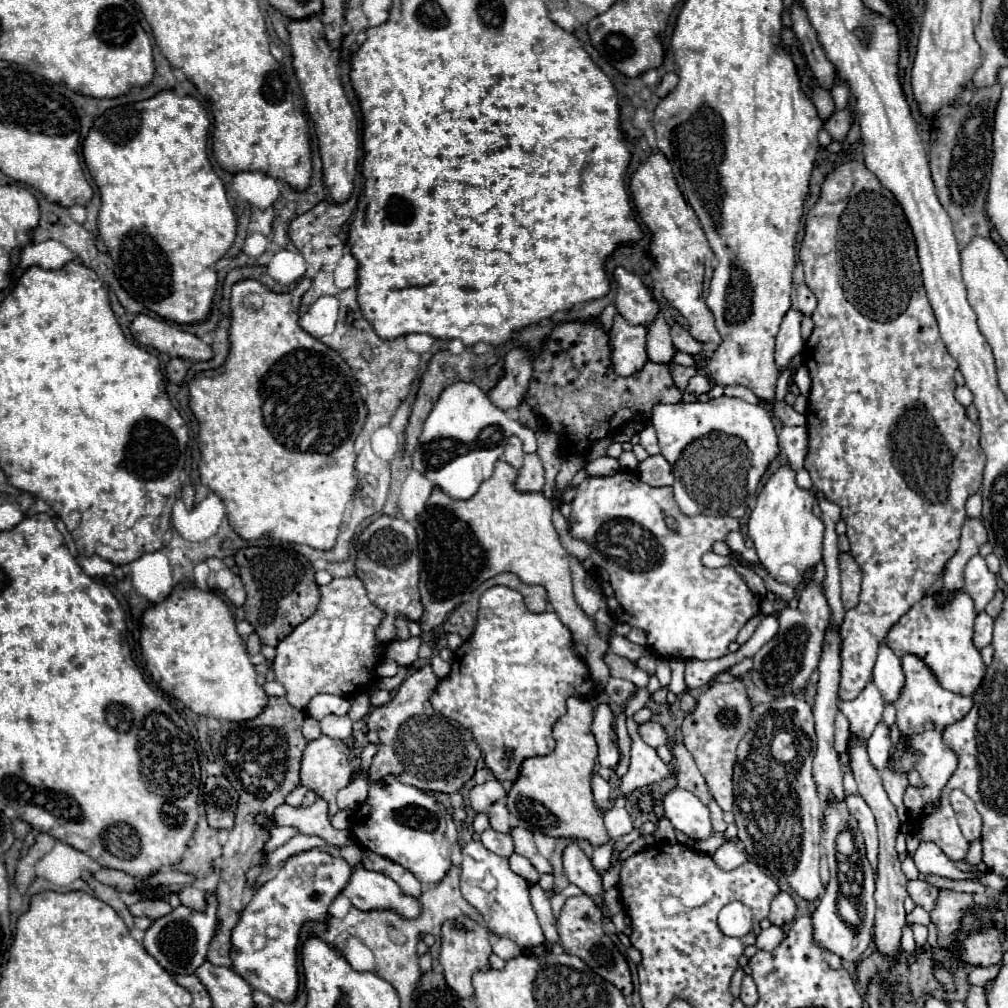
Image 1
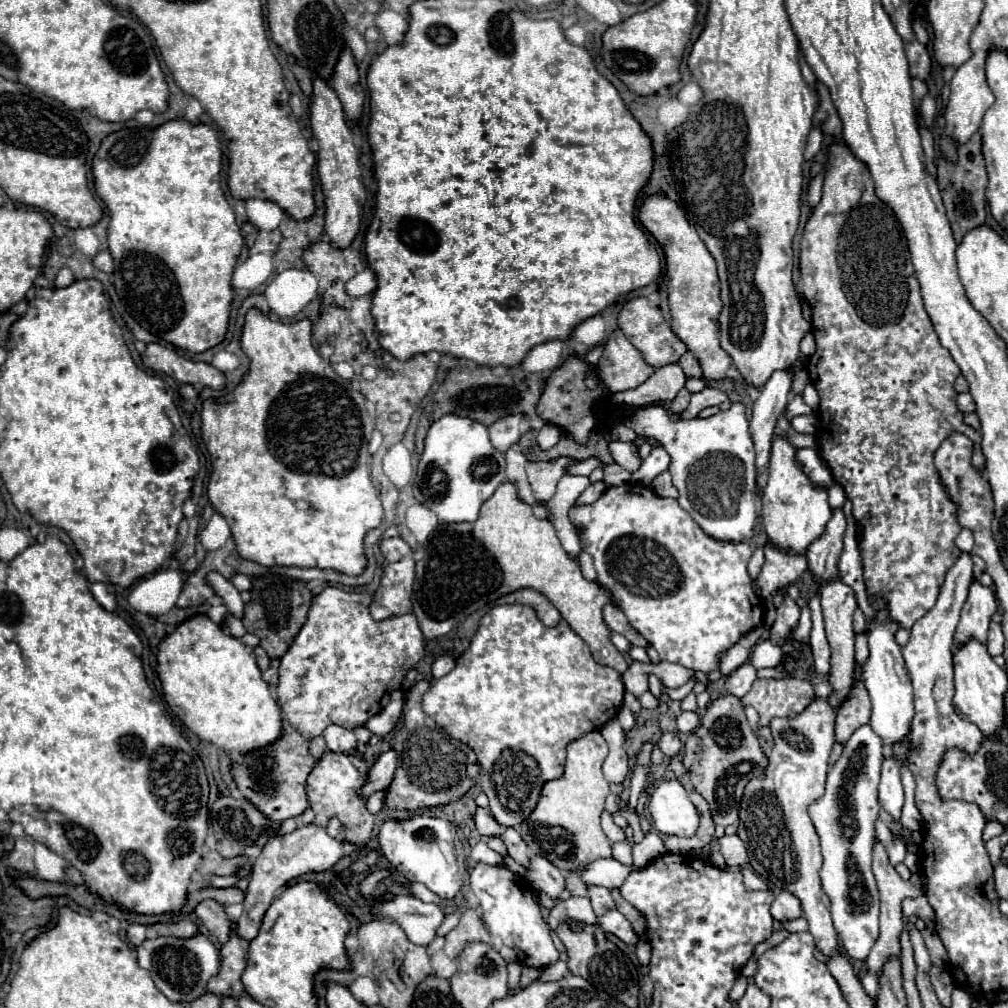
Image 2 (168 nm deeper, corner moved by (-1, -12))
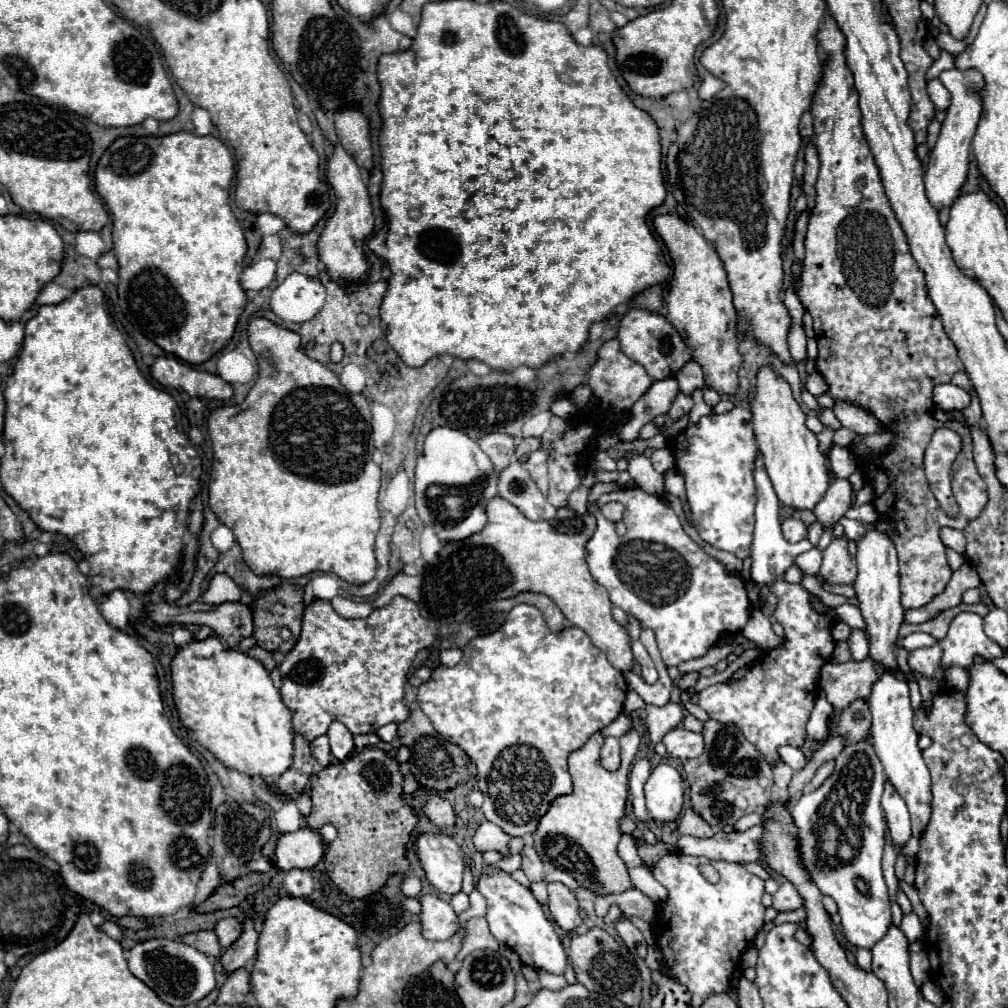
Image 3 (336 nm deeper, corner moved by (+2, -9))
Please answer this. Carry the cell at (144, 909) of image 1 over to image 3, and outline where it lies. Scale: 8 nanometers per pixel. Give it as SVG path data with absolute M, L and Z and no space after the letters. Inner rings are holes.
M198 930L198 932L184 934L180 938L182 938L184 944L190 944L190 946L198 948L200 952L204 952L204 954L208 954L212 958L216 958L216 956L222 954L220 944L218 944L218 938L216 938L216 934L212 930Z

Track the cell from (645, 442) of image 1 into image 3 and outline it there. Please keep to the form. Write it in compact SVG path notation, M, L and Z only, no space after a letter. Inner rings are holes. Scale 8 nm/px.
M660 448L660 450L652 452L652 464L654 464L654 468L658 472L666 472L666 470L674 468L676 458L674 458L674 454L672 454L670 448Z

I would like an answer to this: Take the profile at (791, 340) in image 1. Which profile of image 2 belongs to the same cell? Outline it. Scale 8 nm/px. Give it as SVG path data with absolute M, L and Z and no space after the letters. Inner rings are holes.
M775 371L765 387L761 389L755 405L753 405L753 417L751 417L751 435L755 443L755 469L757 479L765 473L769 463L769 451L771 451L771 439L773 429L777 423L777 417L785 409L789 401L791 391L791 371Z

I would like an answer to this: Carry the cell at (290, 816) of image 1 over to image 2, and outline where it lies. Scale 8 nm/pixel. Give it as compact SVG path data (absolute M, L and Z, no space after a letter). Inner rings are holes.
M303 825L303 827L299 827L299 829L295 829L287 835L273 837L265 845L263 853L253 863L253 873L251 873L247 895L245 895L245 901L243 901L243 915L237 921L237 937L245 939L245 941L253 941L257 937L265 911L269 909L271 901L281 891L281 887L285 887L291 879L297 879L305 873L327 871L341 857L353 855L355 851L357 851L355 845L345 843L343 839L329 837L327 831L323 827L317 827L317 825Z

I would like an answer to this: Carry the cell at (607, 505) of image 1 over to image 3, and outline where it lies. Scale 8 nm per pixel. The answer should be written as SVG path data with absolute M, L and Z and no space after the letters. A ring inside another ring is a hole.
M636 486L620 488L600 496L596 504L588 504L588 514L596 518L596 532L586 544L586 562L592 578L608 590L614 606L622 608L626 614L634 616L642 628L648 628L656 634L656 644L666 666L678 666L680 662L702 658L722 638L722 634L726 636L742 632L752 612L748 606L744 580L738 574L728 572L722 562L712 558L684 532L676 512L662 496L648 494ZM612 500L624 504L624 524L628 530L624 536L620 536L614 524L608 522L600 512L600 508Z

